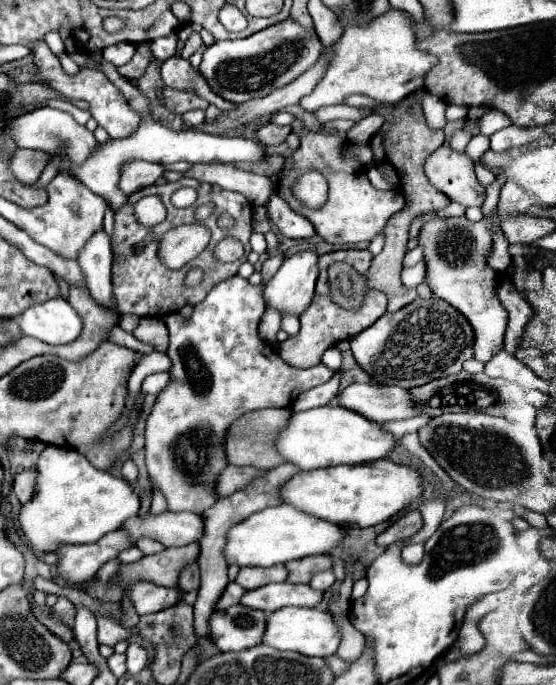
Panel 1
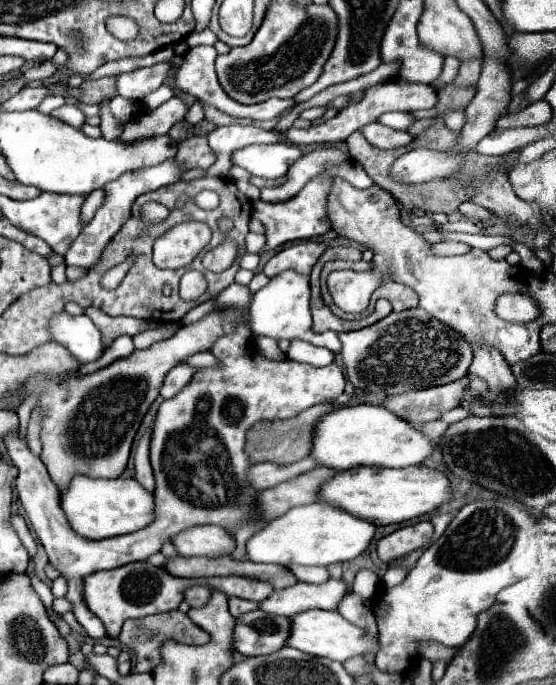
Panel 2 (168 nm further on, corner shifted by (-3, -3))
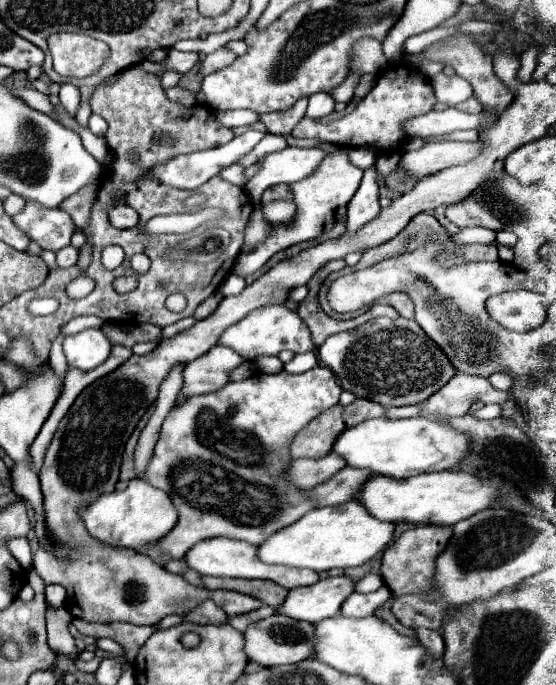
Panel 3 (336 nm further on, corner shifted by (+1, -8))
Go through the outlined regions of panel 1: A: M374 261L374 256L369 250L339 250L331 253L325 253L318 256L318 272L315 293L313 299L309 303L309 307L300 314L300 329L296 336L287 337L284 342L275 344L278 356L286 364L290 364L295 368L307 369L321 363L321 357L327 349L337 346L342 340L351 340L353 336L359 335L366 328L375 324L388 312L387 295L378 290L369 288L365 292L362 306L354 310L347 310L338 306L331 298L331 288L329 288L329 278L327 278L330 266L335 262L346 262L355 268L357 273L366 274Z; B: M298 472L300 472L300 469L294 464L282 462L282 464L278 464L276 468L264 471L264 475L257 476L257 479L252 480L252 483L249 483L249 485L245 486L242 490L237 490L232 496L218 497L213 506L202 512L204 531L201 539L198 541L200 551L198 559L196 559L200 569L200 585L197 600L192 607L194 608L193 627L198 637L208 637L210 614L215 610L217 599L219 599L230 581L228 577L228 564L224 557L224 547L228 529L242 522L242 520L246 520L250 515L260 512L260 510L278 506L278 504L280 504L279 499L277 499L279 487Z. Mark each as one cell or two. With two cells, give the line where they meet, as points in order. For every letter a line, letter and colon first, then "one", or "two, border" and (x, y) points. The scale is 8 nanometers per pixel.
A: one
B: one

